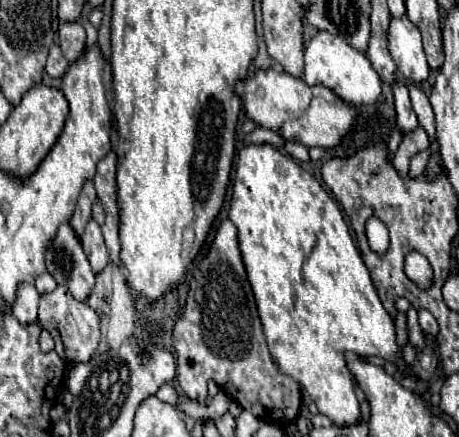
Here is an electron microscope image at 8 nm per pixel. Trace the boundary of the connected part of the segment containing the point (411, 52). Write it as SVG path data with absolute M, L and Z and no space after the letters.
M407 16L391 18L389 54L397 66L397 72L403 78L415 84L421 84L429 78L429 66L421 44L421 32L415 24L409 22Z

